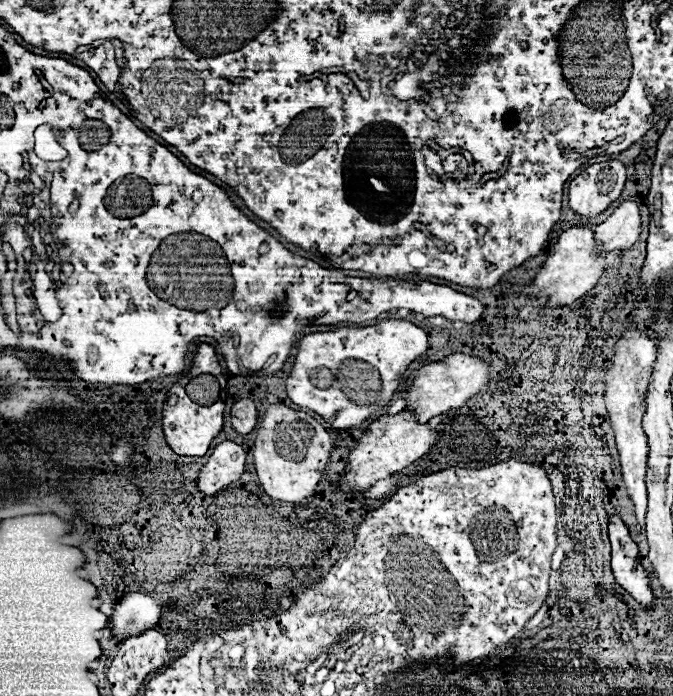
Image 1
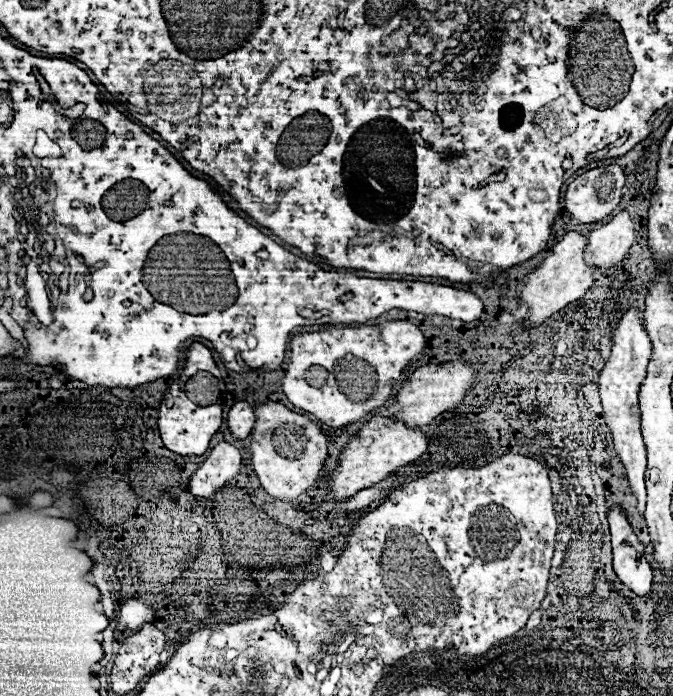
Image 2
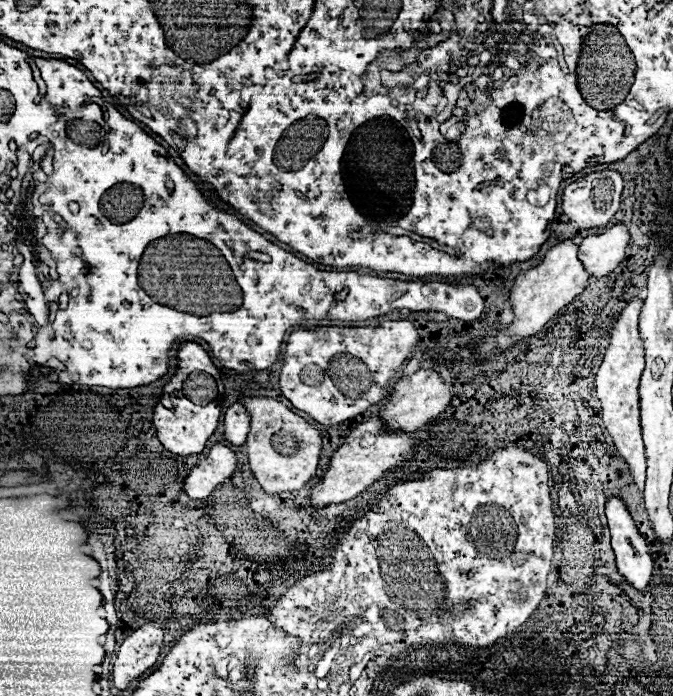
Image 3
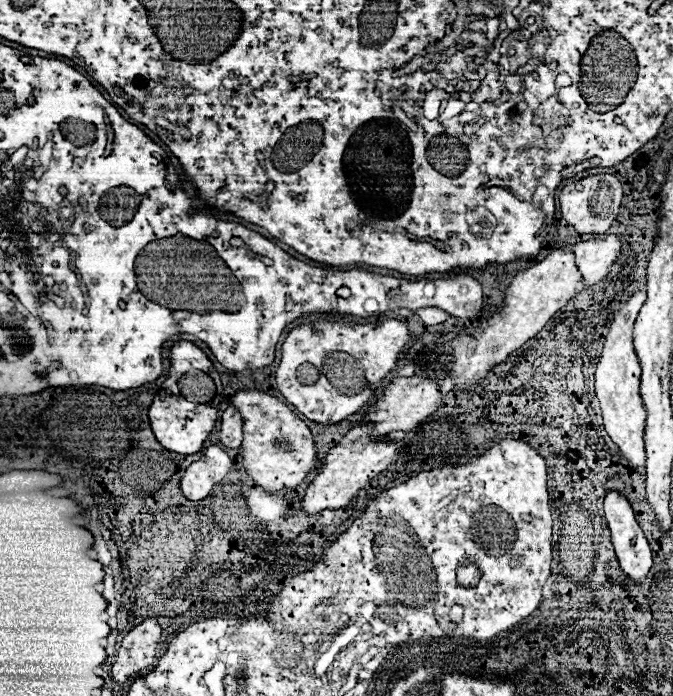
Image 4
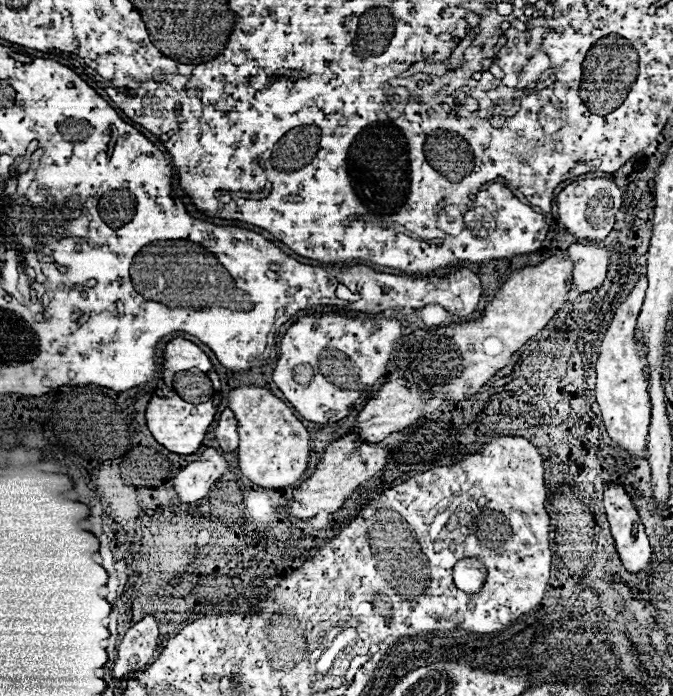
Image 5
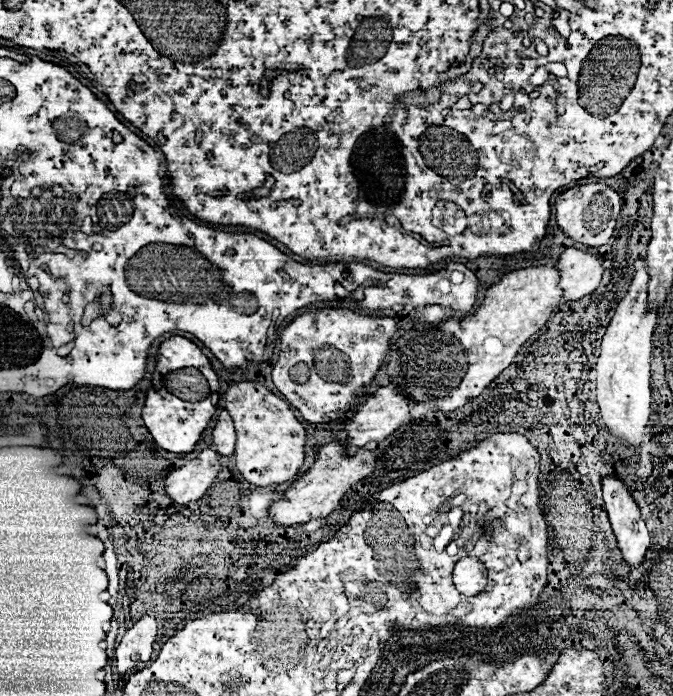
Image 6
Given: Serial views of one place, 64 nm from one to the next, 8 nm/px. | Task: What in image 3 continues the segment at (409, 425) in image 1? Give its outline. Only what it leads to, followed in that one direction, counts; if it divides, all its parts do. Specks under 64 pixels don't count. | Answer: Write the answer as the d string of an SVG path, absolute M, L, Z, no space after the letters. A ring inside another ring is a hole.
M368 418L366 422L359 424L356 430L350 432L346 442L332 454L330 466L320 478L320 484L312 488L312 506L322 508L328 504L342 504L356 498L370 484L378 482L384 472L400 466L404 460L410 460L418 452L418 446L410 434L390 432L382 426L384 422L380 418Z

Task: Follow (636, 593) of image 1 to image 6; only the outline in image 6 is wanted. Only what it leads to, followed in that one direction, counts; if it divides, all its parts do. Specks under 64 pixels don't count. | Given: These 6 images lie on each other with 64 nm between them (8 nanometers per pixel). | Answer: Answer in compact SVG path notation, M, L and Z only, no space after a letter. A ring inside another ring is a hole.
M604 478L602 492L608 518L618 540L618 548L626 564L636 568L642 564L644 554L650 546L650 534L646 530L644 520L640 518L640 510L626 486L616 478Z

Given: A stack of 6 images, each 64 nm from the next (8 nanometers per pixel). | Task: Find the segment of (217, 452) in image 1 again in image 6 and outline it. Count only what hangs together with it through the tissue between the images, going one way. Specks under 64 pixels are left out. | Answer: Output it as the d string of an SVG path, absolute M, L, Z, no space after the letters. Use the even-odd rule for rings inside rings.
M204 448L196 460L188 462L178 470L172 470L166 476L164 480L166 492L176 504L188 504L200 500L212 486L220 470L222 464L218 460L218 454L210 448Z

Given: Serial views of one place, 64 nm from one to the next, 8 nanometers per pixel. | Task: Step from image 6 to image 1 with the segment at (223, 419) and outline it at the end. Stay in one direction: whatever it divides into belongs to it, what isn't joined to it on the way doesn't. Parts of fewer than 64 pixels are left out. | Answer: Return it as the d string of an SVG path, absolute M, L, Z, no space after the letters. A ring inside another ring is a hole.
M250 398L238 400L232 406L232 426L236 428L238 434L248 434L254 430L254 426L258 424L258 408L256 402Z

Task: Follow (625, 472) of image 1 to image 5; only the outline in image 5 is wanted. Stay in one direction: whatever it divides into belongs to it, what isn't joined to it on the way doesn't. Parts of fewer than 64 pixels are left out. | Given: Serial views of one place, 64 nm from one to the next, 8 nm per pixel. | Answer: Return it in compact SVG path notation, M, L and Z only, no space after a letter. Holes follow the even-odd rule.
M640 278L634 290L630 292L630 296L616 310L614 320L610 322L604 334L602 350L596 362L596 402L600 404L606 432L620 448L630 452L634 458L644 456L646 434L650 424L650 400L648 400L648 390L646 390L648 384L644 374L646 362L642 352L636 348L636 340L634 340L636 318L644 302L644 292L646 292L646 278Z

